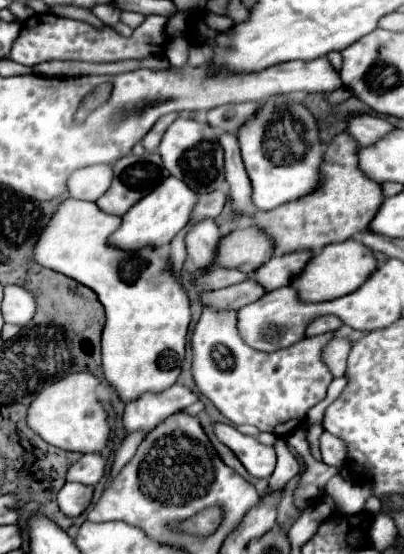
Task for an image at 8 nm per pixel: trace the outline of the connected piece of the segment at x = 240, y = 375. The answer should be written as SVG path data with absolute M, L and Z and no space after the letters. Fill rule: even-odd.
M205 305L191 337L193 381L199 393L205 395L233 425L255 425L259 431L287 437L303 425L307 411L327 395L327 387L333 381L333 375L323 363L321 353L331 337L331 333L325 333L321 337L305 337L281 351L257 351L241 339L235 309L215 309ZM217 345L225 345L231 355L235 355L235 367L231 371L217 369L211 357Z

